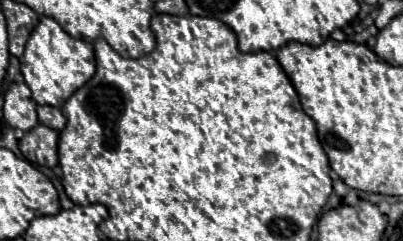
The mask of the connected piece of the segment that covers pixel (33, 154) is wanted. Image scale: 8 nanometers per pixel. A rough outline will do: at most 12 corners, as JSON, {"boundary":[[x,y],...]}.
{"boundary":[[39,124],[19,150],[31,164],[55,168],[59,132]]}

